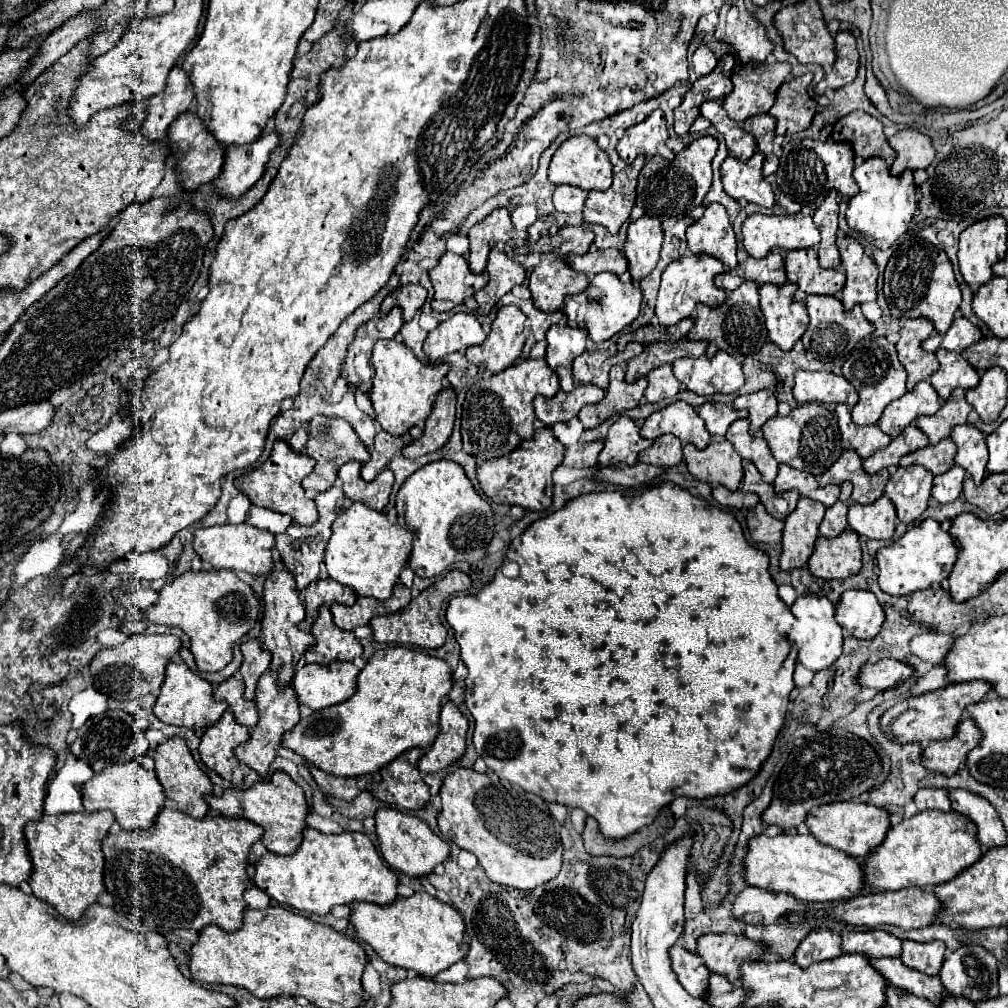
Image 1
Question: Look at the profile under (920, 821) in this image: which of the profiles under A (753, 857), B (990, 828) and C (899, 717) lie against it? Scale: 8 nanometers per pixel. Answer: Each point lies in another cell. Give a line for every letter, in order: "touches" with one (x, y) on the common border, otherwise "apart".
A: touches (864, 875)
B: touches (972, 821)
C: apart

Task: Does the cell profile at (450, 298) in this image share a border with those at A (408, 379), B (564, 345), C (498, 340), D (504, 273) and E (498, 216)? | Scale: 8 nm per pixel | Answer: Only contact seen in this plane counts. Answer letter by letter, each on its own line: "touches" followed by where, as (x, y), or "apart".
A: apart
B: apart
C: apart
D: touches (485, 283)
E: touches (471, 270)

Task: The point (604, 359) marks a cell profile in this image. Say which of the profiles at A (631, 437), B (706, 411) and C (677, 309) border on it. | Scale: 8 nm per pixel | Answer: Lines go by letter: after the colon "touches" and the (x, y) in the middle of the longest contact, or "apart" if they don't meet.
A: apart
B: apart
C: apart

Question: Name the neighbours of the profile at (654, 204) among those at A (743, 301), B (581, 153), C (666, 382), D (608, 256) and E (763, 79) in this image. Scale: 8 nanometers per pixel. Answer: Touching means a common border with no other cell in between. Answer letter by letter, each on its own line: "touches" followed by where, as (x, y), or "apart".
A: apart
B: apart
C: apart
D: apart
E: apart

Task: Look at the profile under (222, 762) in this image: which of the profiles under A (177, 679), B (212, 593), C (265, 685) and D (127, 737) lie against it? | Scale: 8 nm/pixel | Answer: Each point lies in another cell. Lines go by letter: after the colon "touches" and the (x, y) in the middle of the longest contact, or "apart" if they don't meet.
A: touches (217, 721)
B: apart
C: touches (240, 744)
D: apart

